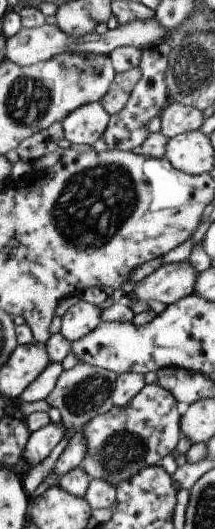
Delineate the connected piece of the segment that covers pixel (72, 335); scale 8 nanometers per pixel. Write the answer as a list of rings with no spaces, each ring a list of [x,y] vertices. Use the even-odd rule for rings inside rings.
[[[80,300],[73,304],[60,316],[59,333],[68,341],[77,341],[87,335],[94,327],[99,325],[100,309],[96,305]]]

